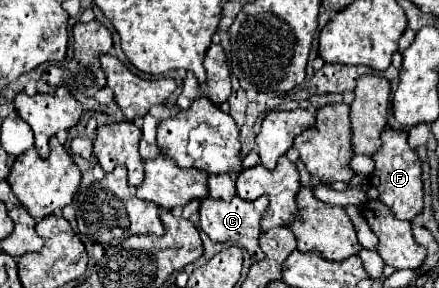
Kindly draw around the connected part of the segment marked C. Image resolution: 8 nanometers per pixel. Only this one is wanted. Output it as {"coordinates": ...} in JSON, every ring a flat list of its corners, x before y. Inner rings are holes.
{"coordinates":[[233,196,231,200,213,200,213,198,203,198,201,208,199,208,199,226,201,230,213,240,213,242,223,242,223,244,235,244,243,250,249,252,253,260,261,260,263,252,259,250,259,220,263,216,263,210,267,206,267,198,257,198,257,200,241,200]]}

